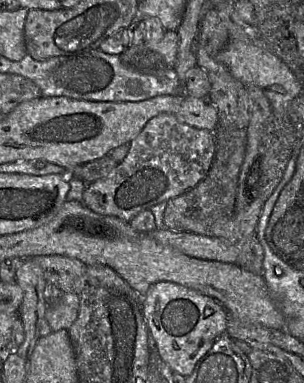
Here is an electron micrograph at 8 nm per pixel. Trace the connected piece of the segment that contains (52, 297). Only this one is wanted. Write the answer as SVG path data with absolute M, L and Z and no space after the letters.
M47 283L45 298L48 302L45 320L51 330L53 332L68 330L78 317L80 296L76 293L62 293Z

